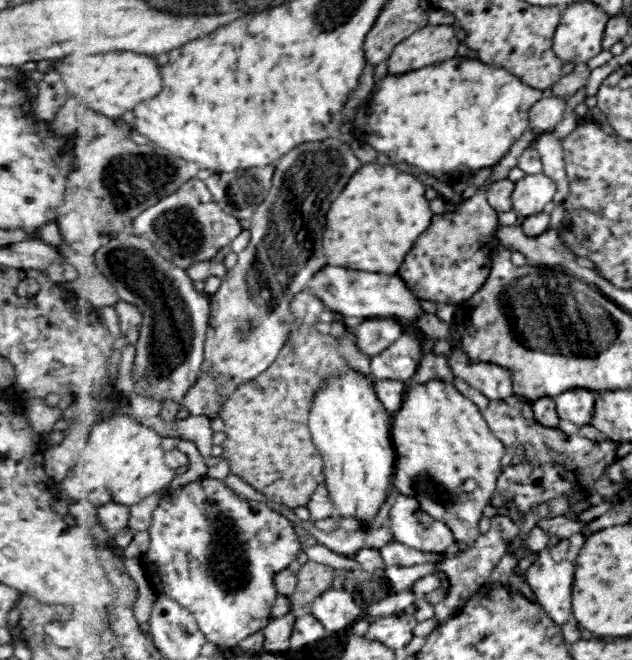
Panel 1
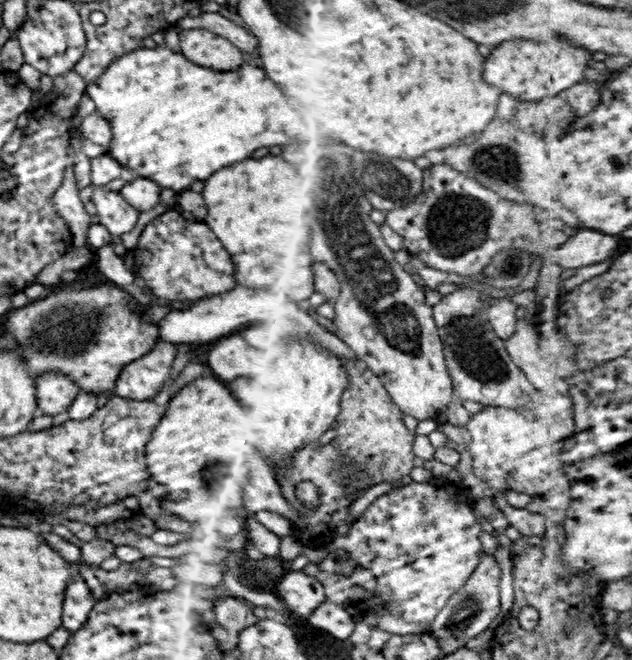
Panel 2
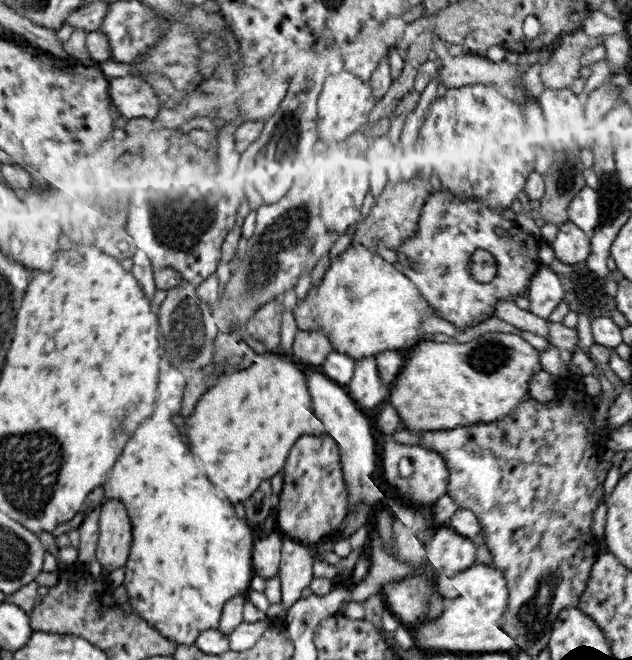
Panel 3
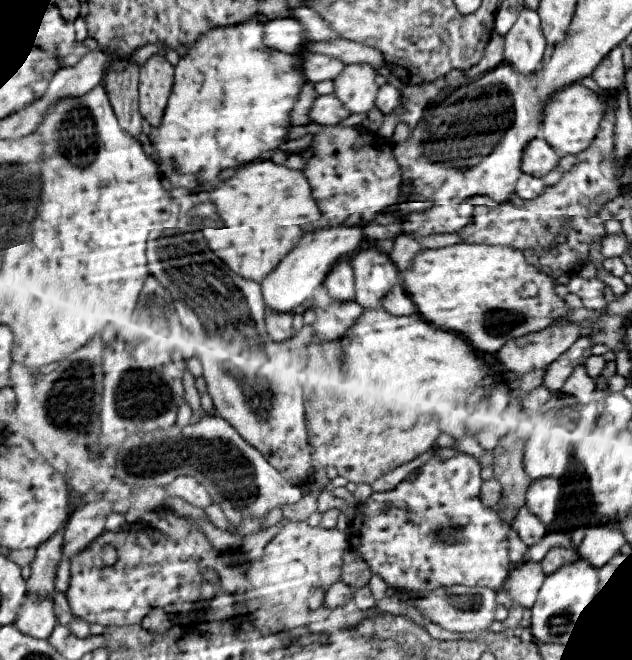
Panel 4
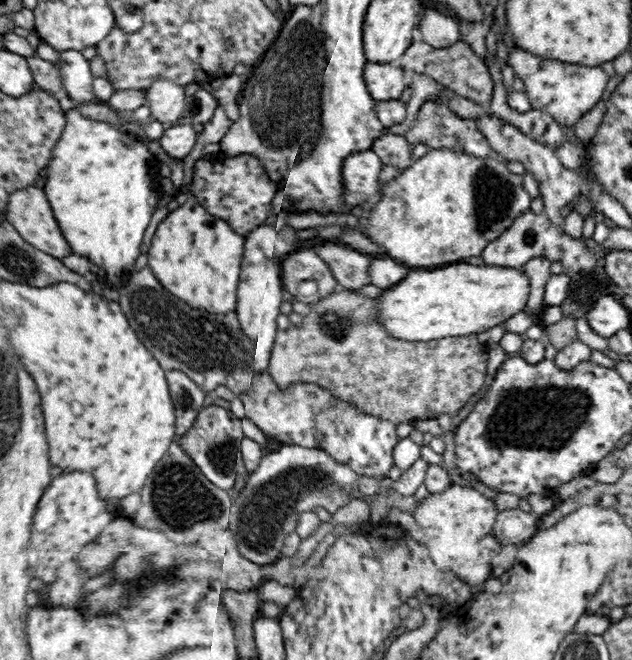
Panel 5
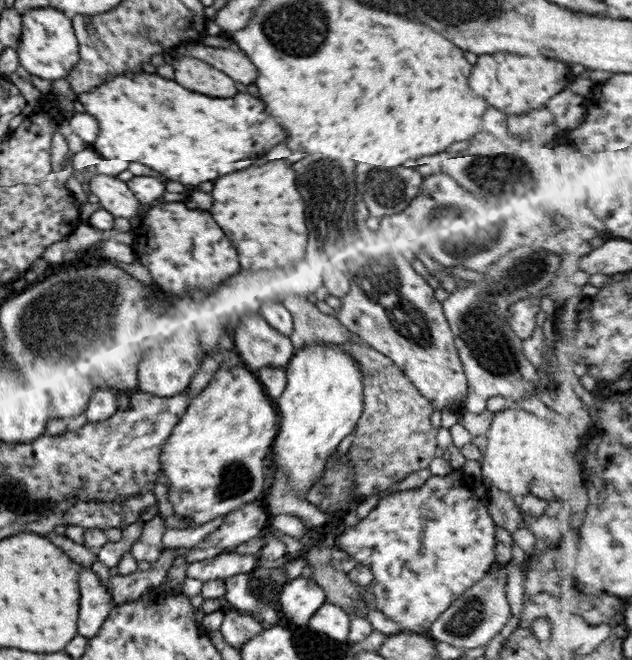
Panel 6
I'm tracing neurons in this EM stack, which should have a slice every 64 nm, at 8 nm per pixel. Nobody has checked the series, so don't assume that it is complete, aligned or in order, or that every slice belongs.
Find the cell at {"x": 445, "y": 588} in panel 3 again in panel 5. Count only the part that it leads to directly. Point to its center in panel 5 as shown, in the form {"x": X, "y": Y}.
{"x": 385, "y": 81}

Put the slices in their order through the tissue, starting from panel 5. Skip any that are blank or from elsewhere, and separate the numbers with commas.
5, 1, 4, 6, 2, 3

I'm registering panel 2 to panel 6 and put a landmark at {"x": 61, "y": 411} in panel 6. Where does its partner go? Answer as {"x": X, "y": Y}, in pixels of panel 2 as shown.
{"x": 47, "y": 414}

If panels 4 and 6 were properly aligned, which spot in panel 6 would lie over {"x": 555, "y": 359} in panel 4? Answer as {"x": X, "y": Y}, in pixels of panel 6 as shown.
{"x": 230, "y": 551}

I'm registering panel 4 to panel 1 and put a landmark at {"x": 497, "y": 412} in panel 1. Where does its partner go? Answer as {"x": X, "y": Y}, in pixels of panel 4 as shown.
{"x": 481, "y": 228}

